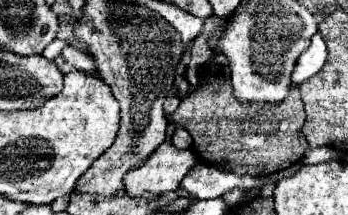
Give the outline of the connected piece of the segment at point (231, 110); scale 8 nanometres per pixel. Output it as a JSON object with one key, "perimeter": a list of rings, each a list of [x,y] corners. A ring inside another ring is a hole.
{"perimeter":[[[216,75],[202,83],[196,91],[192,91],[188,97],[182,99],[174,115],[168,115],[170,129],[186,129],[192,135],[192,149],[200,157],[202,163],[212,165],[220,171],[230,171],[240,177],[264,177],[272,175],[276,171],[282,171],[296,161],[300,161],[308,149],[308,141],[302,133],[304,127],[304,103],[300,99],[300,89],[290,87],[290,95],[282,103],[242,103],[234,97],[234,89],[228,77]]]}

